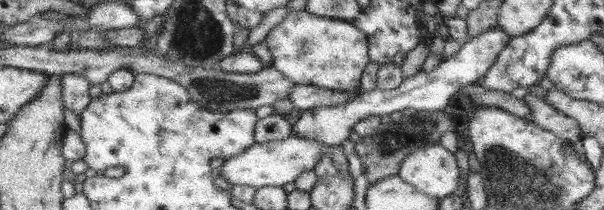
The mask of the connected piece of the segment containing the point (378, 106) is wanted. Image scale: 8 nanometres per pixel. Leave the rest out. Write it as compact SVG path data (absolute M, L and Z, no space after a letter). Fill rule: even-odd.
M498 26L482 32L478 36L469 37L461 44L458 53L443 59L434 70L428 74L423 71L412 77L405 77L403 82L394 90L384 90L376 88L366 91L352 102L338 104L338 106L326 106L314 108L301 113L300 118L294 124L294 134L308 137L308 139L318 139L334 146L344 144L355 131L356 124L368 116L383 116L388 119L390 114L412 108L418 111L439 111L450 102L450 98L458 92L459 88L467 84L472 84L484 79L491 66L496 62L500 51L510 41L510 34L500 30Z

